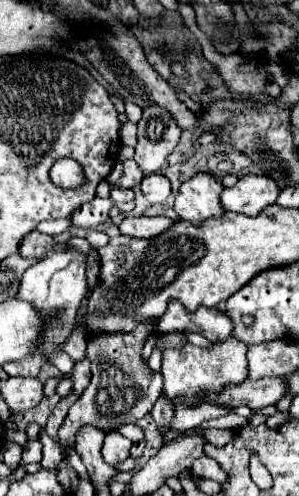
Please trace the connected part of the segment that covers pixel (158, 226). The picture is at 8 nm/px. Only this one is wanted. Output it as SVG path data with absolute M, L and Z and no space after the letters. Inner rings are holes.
M126 217L120 223L120 233L128 237L154 237L162 233L166 227L170 227L174 221L168 217Z

